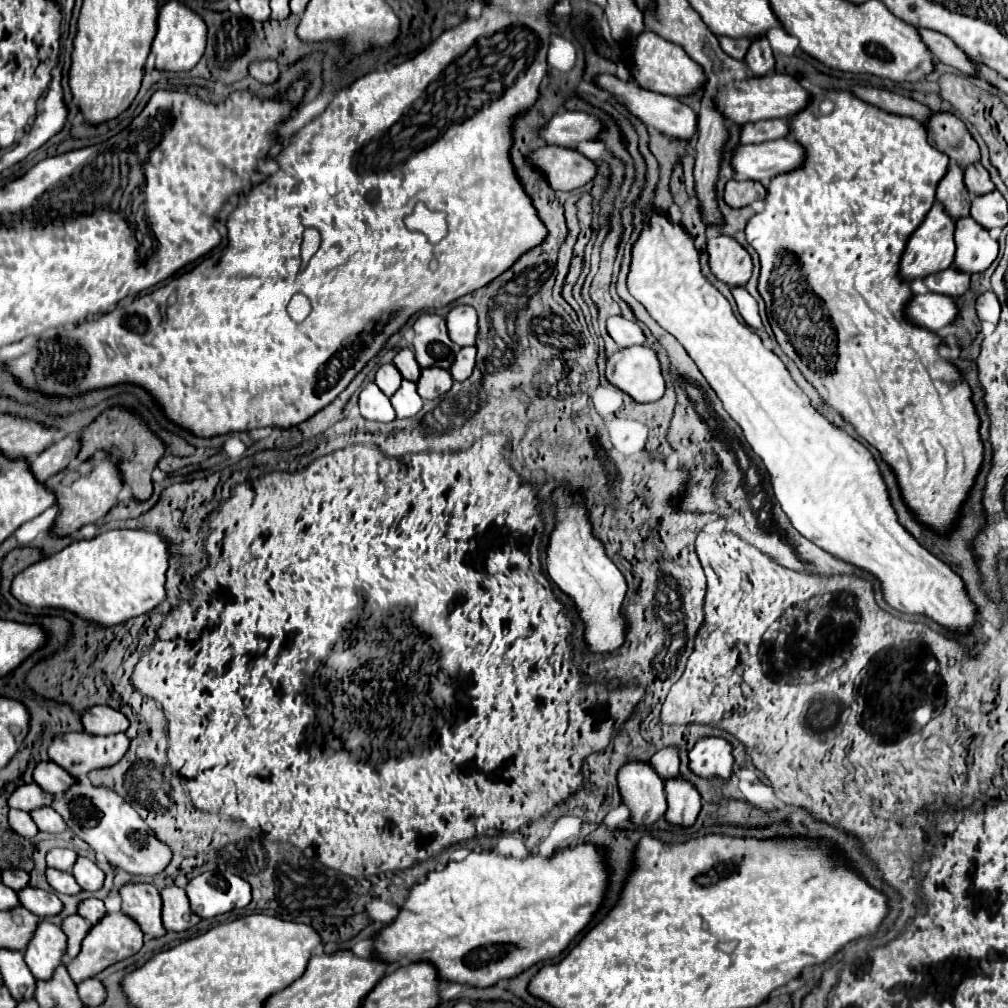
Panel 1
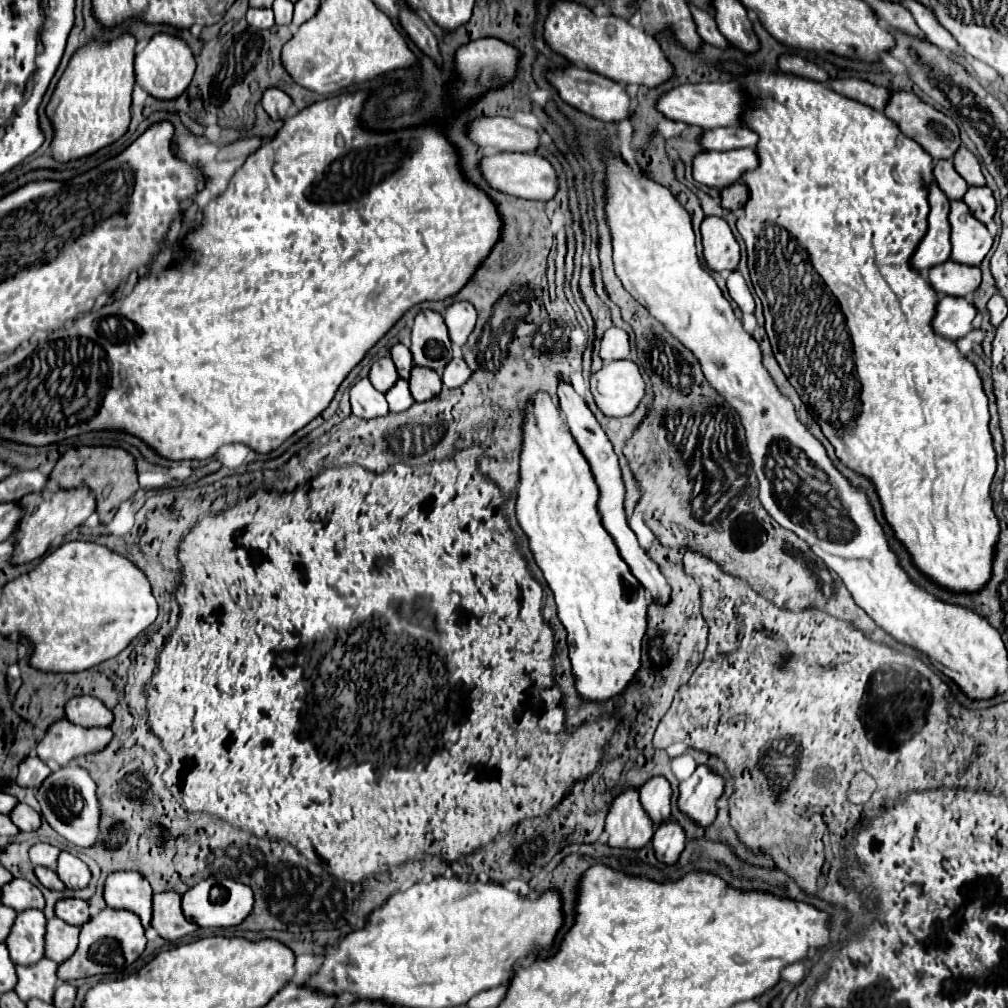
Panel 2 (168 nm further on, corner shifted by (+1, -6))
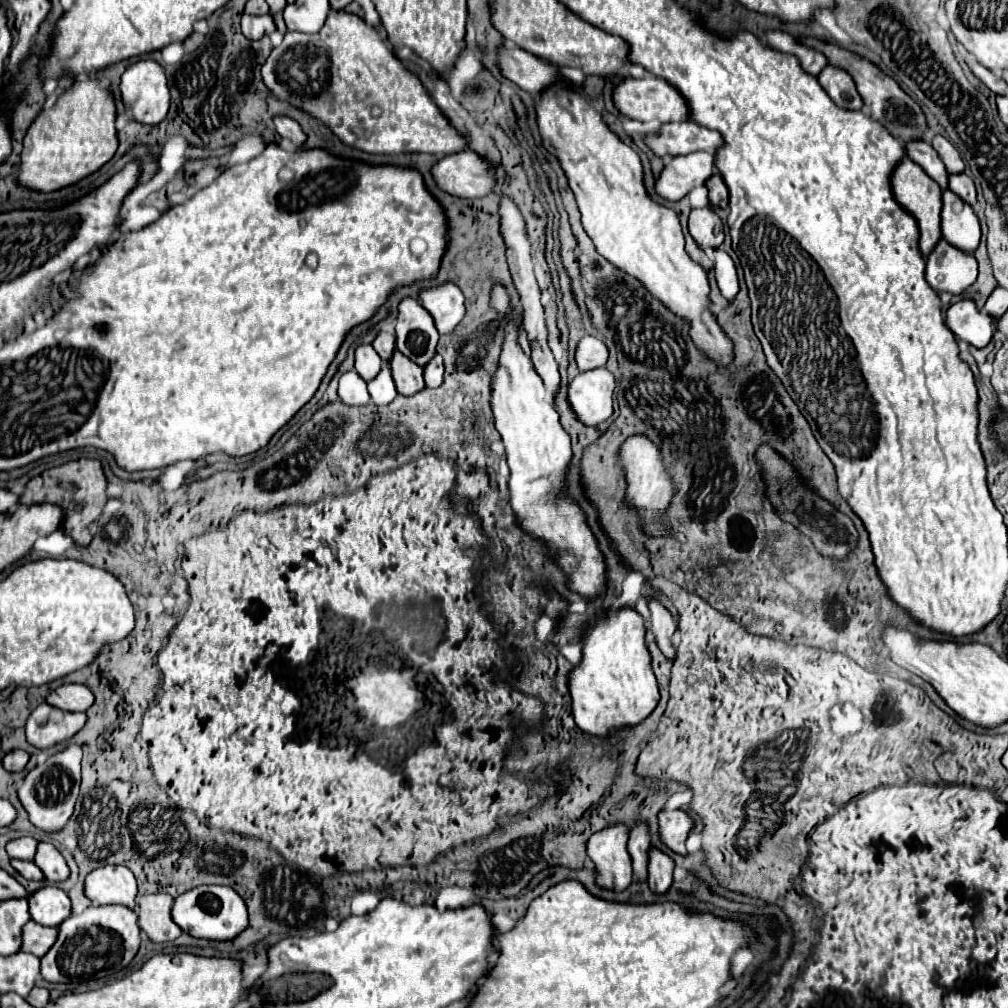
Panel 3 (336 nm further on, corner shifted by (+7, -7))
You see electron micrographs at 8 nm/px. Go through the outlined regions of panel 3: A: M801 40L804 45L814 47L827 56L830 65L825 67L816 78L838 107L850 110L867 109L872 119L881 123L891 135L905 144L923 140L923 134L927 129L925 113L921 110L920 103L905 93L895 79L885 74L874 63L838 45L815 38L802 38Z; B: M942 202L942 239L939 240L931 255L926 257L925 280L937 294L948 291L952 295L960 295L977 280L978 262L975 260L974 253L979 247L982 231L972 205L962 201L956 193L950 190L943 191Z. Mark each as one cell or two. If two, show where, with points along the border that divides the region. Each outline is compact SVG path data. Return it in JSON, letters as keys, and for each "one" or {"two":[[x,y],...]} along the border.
{"A":{"two":[[830,65],[838,65],[850,75],[858,93],[863,99],[863,106],[865,108]]},"B":{"two":[[942,239],[956,248],[973,254]]}}

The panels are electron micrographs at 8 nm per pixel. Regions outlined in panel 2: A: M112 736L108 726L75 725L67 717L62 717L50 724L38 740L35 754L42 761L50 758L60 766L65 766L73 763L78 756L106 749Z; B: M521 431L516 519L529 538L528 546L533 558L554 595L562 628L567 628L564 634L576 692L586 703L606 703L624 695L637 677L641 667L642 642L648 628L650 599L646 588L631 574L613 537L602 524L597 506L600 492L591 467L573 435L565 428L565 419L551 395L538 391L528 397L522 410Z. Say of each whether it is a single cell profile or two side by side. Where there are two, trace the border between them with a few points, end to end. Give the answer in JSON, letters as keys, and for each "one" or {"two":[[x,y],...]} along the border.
{"A":"one","B":"one"}

